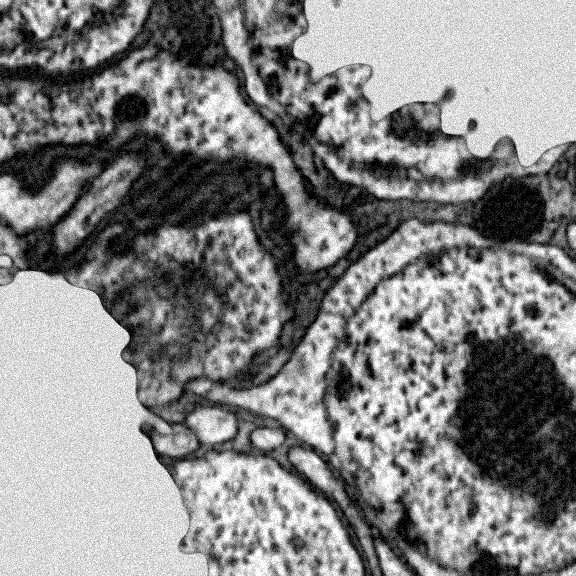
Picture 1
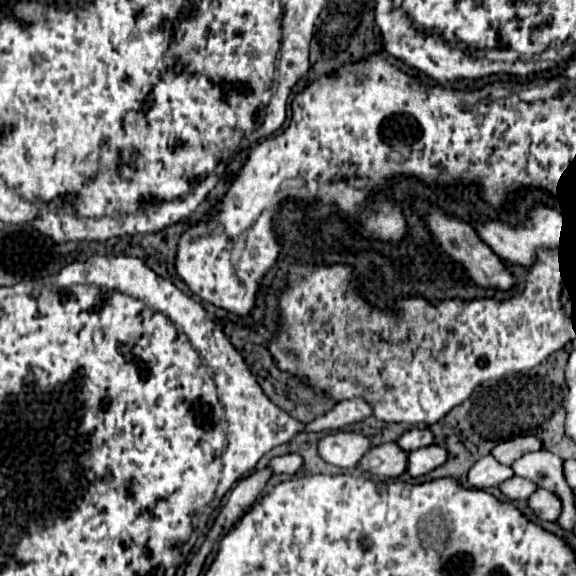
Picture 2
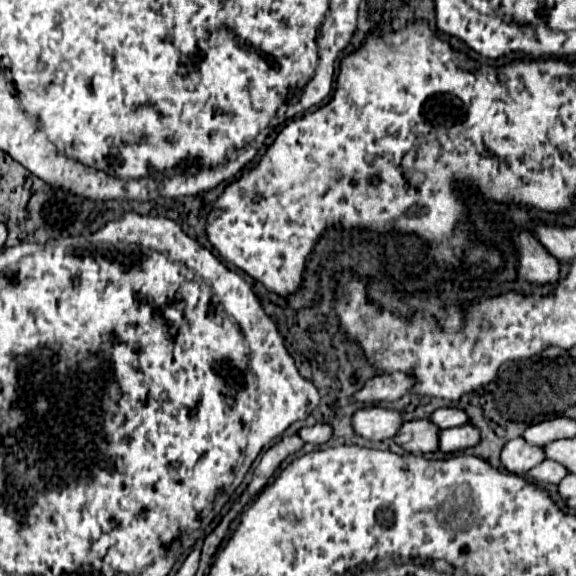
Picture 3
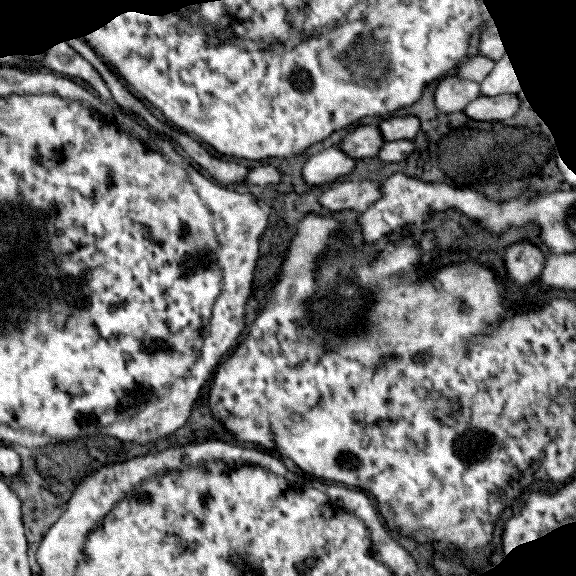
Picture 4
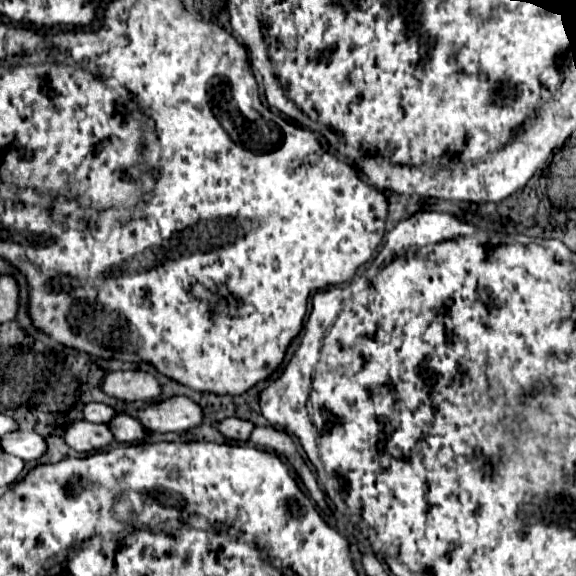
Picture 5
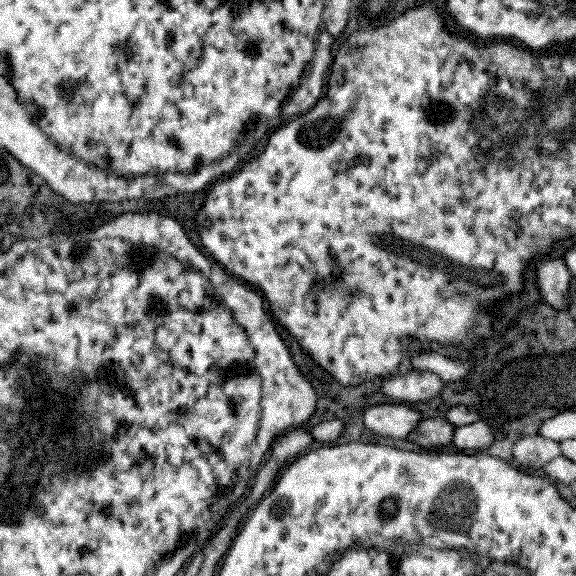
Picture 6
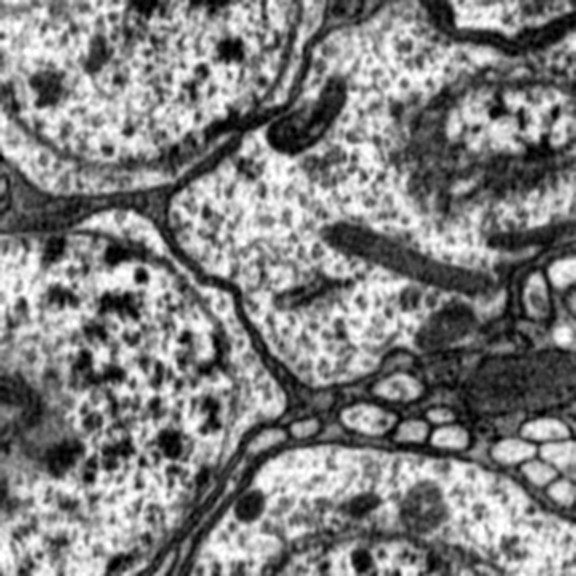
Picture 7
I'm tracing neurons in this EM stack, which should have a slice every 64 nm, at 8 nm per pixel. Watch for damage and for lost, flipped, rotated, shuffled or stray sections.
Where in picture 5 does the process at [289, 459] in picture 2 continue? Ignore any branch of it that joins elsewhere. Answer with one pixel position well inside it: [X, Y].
[238, 430]

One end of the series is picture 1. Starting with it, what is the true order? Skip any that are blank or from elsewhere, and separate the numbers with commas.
1, 2, 3, 4, 6, 7, 5

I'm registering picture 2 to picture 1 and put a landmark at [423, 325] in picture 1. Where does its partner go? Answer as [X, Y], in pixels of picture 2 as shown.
[120, 362]

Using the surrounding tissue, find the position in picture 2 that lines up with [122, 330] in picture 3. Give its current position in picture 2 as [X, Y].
[91, 369]

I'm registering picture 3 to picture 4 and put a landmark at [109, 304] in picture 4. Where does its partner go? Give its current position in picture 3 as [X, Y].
[136, 355]

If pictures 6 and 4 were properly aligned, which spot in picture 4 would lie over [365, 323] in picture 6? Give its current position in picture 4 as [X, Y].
[337, 266]

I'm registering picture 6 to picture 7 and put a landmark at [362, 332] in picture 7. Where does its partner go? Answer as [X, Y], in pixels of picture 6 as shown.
[390, 332]

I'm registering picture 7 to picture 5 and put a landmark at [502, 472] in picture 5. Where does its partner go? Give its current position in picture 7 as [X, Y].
[43, 466]

